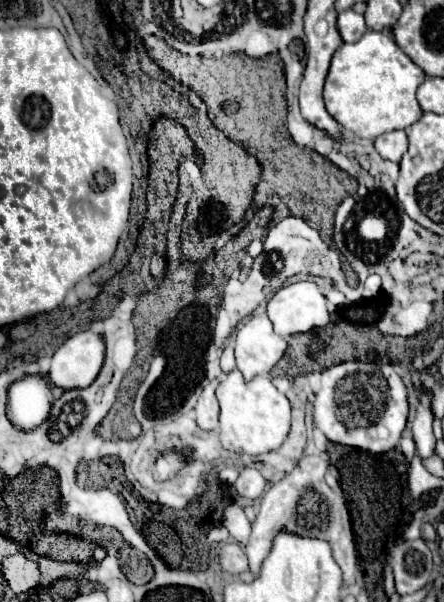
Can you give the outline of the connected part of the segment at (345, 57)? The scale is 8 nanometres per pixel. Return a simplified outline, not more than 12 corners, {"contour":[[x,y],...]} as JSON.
{"contour":[[387,32],[331,58],[327,112],[377,138],[421,118],[425,72]]}

